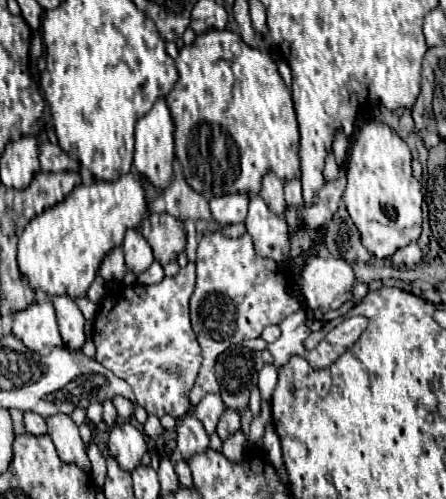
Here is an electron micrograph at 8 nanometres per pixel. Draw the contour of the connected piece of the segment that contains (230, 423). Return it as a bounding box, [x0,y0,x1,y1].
[217,410,241,440]

